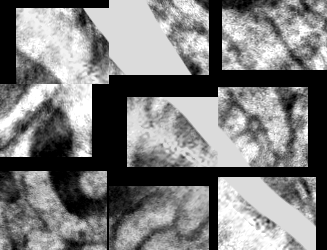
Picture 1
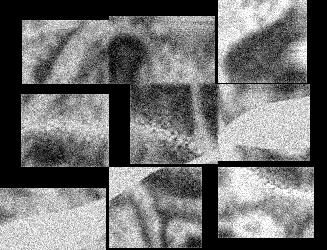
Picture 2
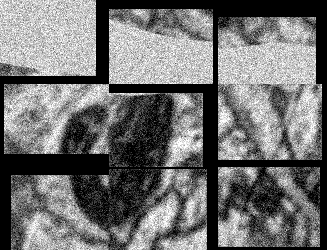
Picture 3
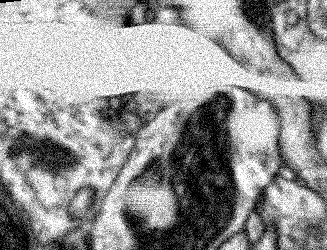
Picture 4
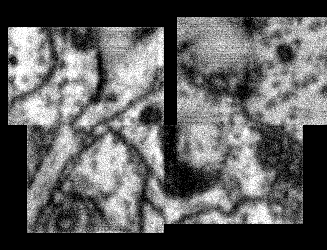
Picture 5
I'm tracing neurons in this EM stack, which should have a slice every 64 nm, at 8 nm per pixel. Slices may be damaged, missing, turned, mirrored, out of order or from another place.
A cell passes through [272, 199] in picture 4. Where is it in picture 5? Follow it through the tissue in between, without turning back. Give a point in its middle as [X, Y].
[111, 174]

